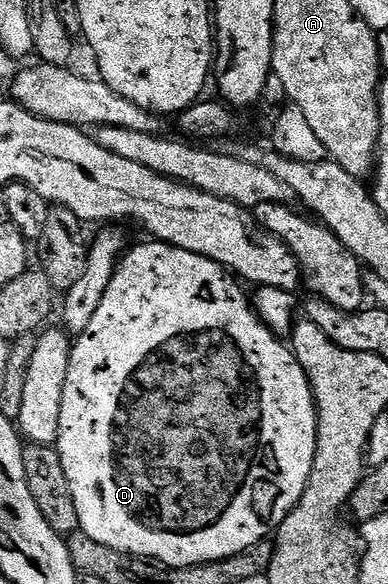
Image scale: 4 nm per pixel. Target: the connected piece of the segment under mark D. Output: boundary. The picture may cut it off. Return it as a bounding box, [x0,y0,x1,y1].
[57,241,317,568]

